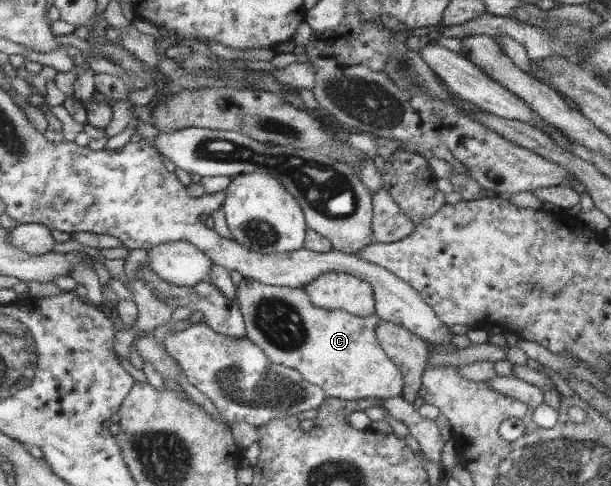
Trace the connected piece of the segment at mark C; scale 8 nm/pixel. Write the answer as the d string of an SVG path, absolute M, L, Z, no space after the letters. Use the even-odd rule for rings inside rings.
M242 279L235 287L236 303L244 318L245 337L264 350L269 361L296 369L305 381L320 386L325 398L335 397L353 401L357 399L402 397L403 373L387 356L376 337L377 322L381 319L374 313L357 317L343 309L323 309L312 304L304 288L287 288L264 285L254 280Z

